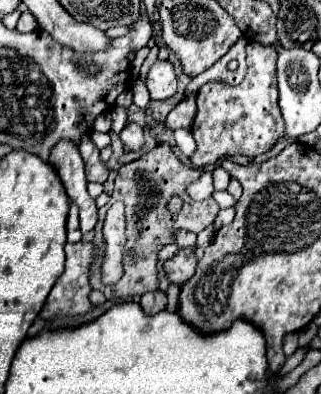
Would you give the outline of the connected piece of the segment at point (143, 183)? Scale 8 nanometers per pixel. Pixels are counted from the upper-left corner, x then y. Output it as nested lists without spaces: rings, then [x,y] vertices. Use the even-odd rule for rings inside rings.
[[[168,143],[154,147],[150,153],[140,159],[126,163],[118,169],[116,185],[110,201],[122,201],[126,207],[126,251],[124,251],[124,275],[116,285],[104,287],[104,295],[108,299],[126,299],[132,295],[144,295],[146,291],[158,289],[158,251],[170,243],[174,243],[176,231],[192,231],[200,233],[208,225],[214,223],[218,215],[218,203],[210,197],[206,201],[194,201],[186,193],[188,185],[200,177],[200,171],[184,165],[172,151]],[[178,195],[184,205],[178,213],[168,211],[170,197]]]

